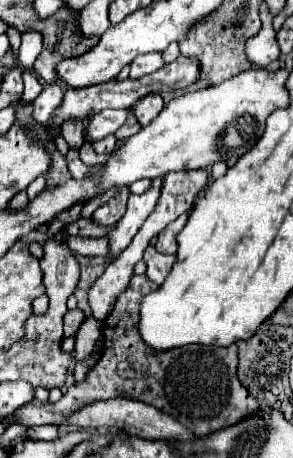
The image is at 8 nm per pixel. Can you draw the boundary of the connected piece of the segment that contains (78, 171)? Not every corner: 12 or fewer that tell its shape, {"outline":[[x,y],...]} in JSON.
{"outline":[[70,149],[68,169],[74,179],[86,179],[104,165],[84,165],[76,149]]}

